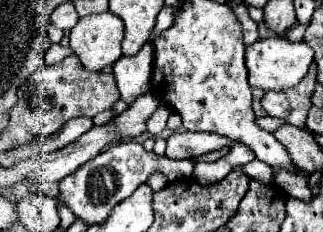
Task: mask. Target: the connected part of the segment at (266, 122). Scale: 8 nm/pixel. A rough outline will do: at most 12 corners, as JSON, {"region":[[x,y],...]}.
{"region":[[270,116],[256,117],[259,127],[273,132],[287,123],[283,119]]}

